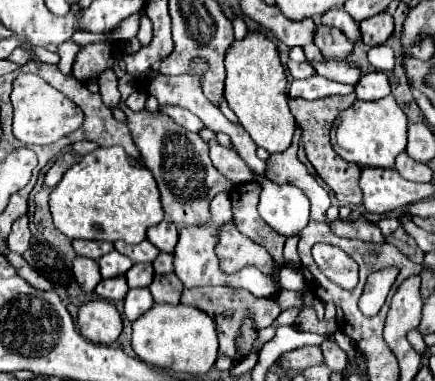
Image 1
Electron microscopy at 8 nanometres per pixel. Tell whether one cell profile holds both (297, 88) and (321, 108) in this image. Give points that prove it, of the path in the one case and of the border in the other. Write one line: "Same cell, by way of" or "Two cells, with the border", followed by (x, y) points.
Two cells, with the border (288, 97), (294, 99), (302, 98), (307, 100), (316, 100), (323, 99), (326, 97), (348, 96), (351, 94), (355, 94)

